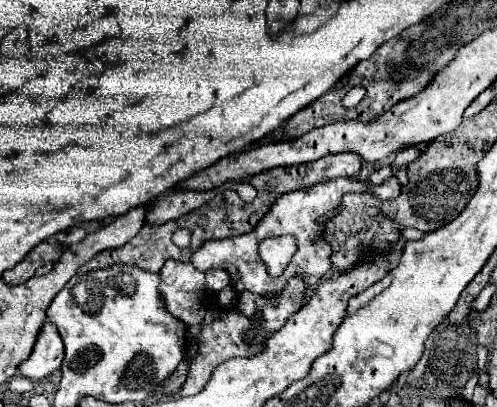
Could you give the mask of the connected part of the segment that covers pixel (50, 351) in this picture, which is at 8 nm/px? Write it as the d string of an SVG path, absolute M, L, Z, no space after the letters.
M46 322L38 332L34 350L26 362L20 364L18 372L26 378L40 380L52 372L56 372L64 358L64 346L58 336L58 330L52 322Z

